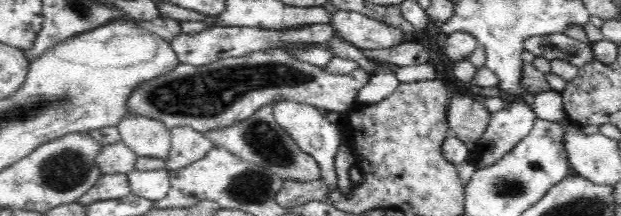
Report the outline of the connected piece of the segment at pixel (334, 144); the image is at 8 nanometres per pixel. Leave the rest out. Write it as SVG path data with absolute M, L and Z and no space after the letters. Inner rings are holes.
M280 101L274 106L274 117L278 125L293 138L294 143L307 154L310 154L320 165L320 175L328 190L338 188L334 159L342 142L342 135L337 126L329 123L320 115L317 108L296 101Z

